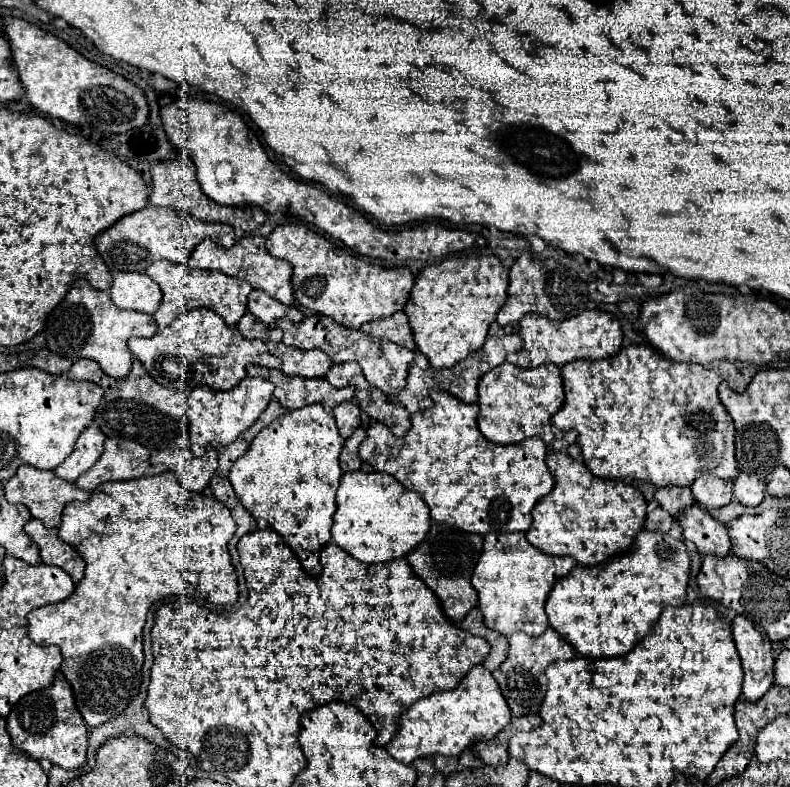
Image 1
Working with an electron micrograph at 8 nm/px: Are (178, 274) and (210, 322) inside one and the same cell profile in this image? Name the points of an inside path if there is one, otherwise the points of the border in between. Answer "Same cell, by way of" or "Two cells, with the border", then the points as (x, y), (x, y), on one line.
Two cells, with the border (158, 330), (170, 325), (178, 316), (201, 307), (216, 311), (223, 317), (228, 326), (236, 326)

